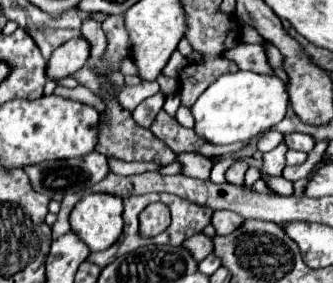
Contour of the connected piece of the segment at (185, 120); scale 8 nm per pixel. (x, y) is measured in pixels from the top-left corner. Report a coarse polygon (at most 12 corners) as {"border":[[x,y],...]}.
{"border":[[180,106],[175,119],[180,125],[193,128],[195,124],[191,110]]}

